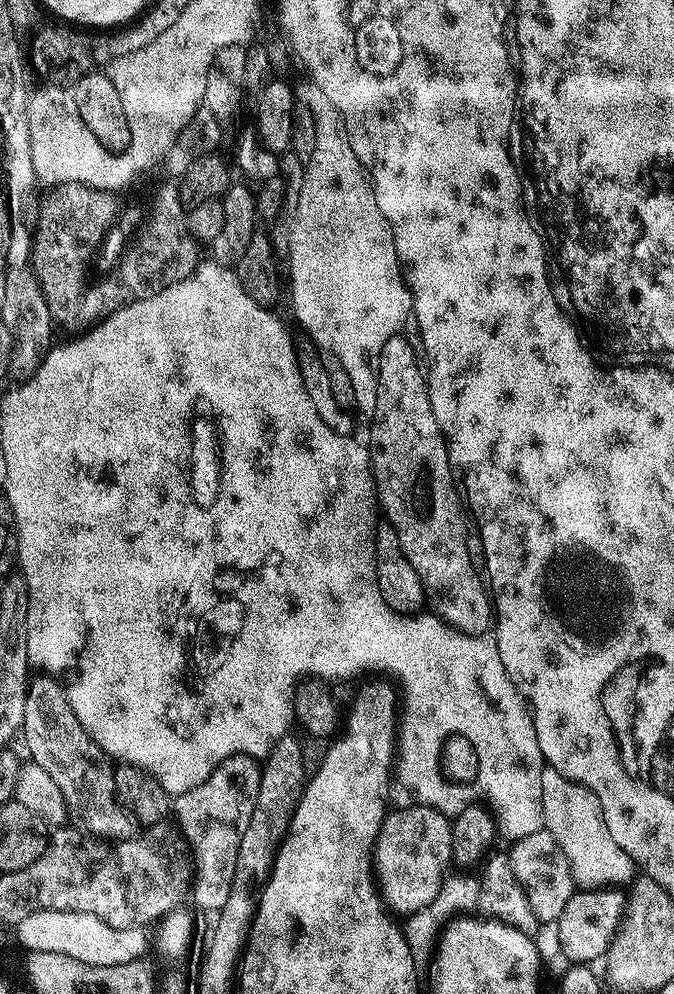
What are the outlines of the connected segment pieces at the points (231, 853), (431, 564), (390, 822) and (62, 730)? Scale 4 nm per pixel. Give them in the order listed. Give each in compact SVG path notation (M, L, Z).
M231 756L214 769L202 786L194 786L194 790L186 790L171 801L170 808L174 816L176 812L175 823L187 840L194 861L190 900L209 914L219 912L222 906L226 906L226 898L230 898L230 886L234 882L234 870L238 862L238 846L242 846L242 834L246 834L246 826L250 826L250 814L254 814L254 802L258 798L260 770L257 757Z
M404 334L390 337L386 346L382 346L380 363L376 366L376 381L376 421L372 424L372 433L366 439L366 447L374 481L374 496L379 509L381 506L384 510L383 519L394 530L394 534L398 534L402 554L406 554L406 562L414 566L414 574L418 574L424 587L427 607L448 627L458 632L464 632L468 636L485 635L494 620L494 604L481 573L478 568L476 573L476 568L472 565L472 556L468 553L468 528L464 525L466 512L462 507L462 496L452 475L444 435L432 413L421 361L420 364L416 361L416 352Z
M413 803L411 807L389 811L376 836L374 853L374 871L380 895L385 905L400 918L413 916L430 905L438 897L443 880L454 864L449 817L433 808L425 808L423 804Z
M40 674L29 683L22 740L28 747L31 763L42 766L62 790L69 817L83 831L101 840L128 840L134 834L134 821L120 805L114 786L114 764L86 734L78 714L70 706L64 685L55 676Z

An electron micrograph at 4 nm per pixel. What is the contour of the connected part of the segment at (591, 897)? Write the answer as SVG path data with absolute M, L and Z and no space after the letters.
M615 887L585 888L573 892L554 925L556 936L560 939L560 952L568 959L566 961L573 965L591 965L592 960L599 961L607 953L624 916L626 896L620 892L623 891Z

